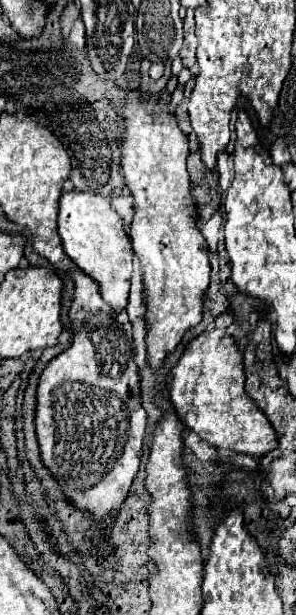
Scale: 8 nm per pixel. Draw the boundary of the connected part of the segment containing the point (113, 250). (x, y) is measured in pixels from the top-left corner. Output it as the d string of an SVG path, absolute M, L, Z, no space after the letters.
M81 191L63 193L57 223L63 249L71 261L99 283L103 299L113 307L115 313L125 311L133 273L133 245L125 231L123 219L111 207L111 199Z

